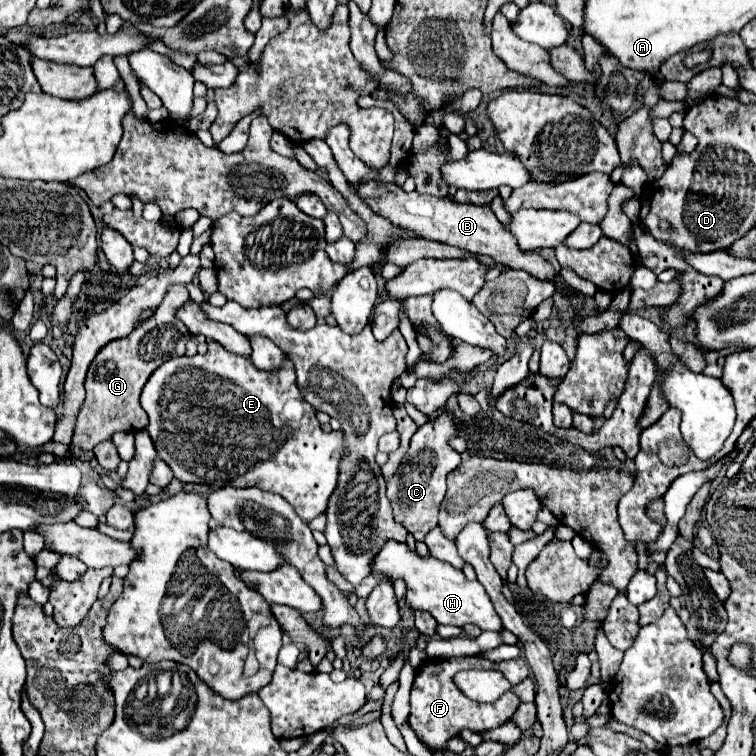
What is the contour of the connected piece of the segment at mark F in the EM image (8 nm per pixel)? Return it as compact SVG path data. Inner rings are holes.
M480 654L474 656L458 656L458 658L438 658L438 660L426 660L420 664L420 668L416 670L416 678L410 690L410 716L408 716L408 726L416 732L416 736L420 738L420 742L424 746L428 746L430 750L440 750L446 748L448 740L452 736L458 736L464 728L474 730L478 734L498 728L502 724L506 724L514 712L520 706L520 698L514 692L506 692L502 694L496 702L492 704L482 704L482 702L474 702L470 700L466 694L462 694L462 690L458 690L458 686L454 684L454 676L460 670L472 670L472 668L492 668L492 670L500 670L508 682L512 686L520 684L528 674L528 664L524 658L514 658L514 660L506 660L506 662L492 662Z

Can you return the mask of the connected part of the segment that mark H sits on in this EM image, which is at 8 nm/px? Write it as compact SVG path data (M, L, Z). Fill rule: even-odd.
M388 540L384 548L374 556L370 564L372 576L386 576L386 582L404 580L406 582L406 604L412 610L430 612L438 624L452 624L452 626L466 626L476 624L482 630L502 630L502 620L496 614L490 596L486 594L484 586L480 582L470 582L466 576L456 570L452 564L432 558L432 556L420 556L418 552L410 550L406 542Z

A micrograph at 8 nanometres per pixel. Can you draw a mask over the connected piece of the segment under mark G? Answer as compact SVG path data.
M154 312L150 318L142 320L126 338L118 338L108 342L92 360L88 374L86 374L86 400L80 406L80 412L76 414L76 428L72 436L72 446L80 446L82 450L92 450L96 444L110 440L116 432L138 432L148 426L148 416L140 406L140 392L148 380L148 376L162 366L166 360L184 356L186 354L186 342L190 340L190 330L182 320L176 318L176 312Z

